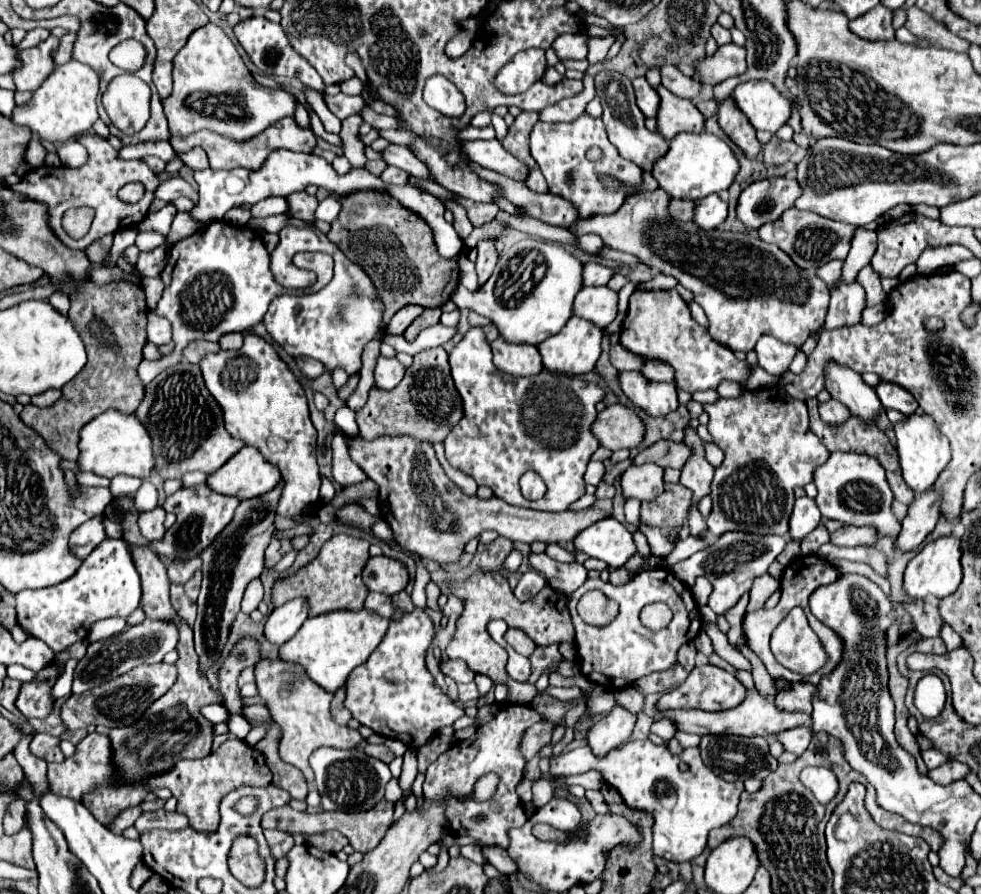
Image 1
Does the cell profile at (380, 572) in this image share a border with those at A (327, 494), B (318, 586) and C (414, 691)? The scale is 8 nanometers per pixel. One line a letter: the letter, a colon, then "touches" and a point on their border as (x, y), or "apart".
A: apart
B: touches (362, 577)
C: touches (381, 593)

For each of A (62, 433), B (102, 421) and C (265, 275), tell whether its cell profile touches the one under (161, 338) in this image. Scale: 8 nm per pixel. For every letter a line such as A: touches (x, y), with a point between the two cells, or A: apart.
A: touches (146, 325)
B: apart
C: touches (167, 319)

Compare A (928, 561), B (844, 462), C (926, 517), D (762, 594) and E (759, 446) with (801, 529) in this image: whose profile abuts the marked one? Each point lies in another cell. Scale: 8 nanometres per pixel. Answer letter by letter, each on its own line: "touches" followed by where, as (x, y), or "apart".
A: apart
B: touches (818, 509)
C: apart
D: apart
E: touches (790, 517)

